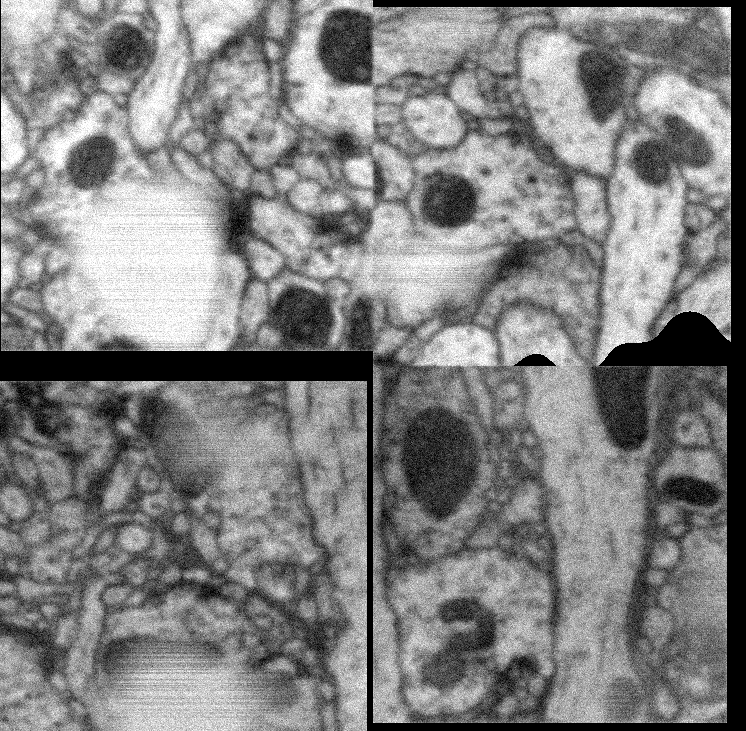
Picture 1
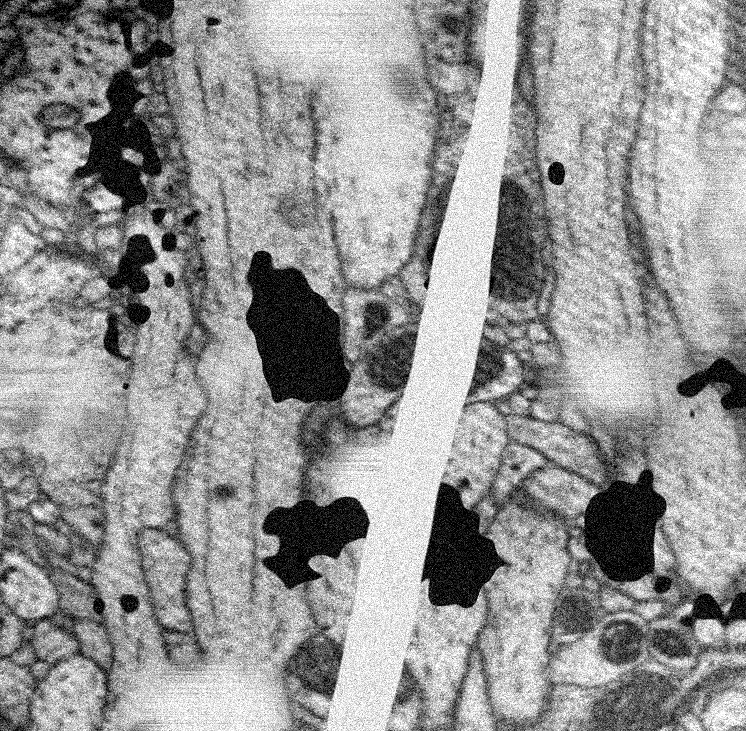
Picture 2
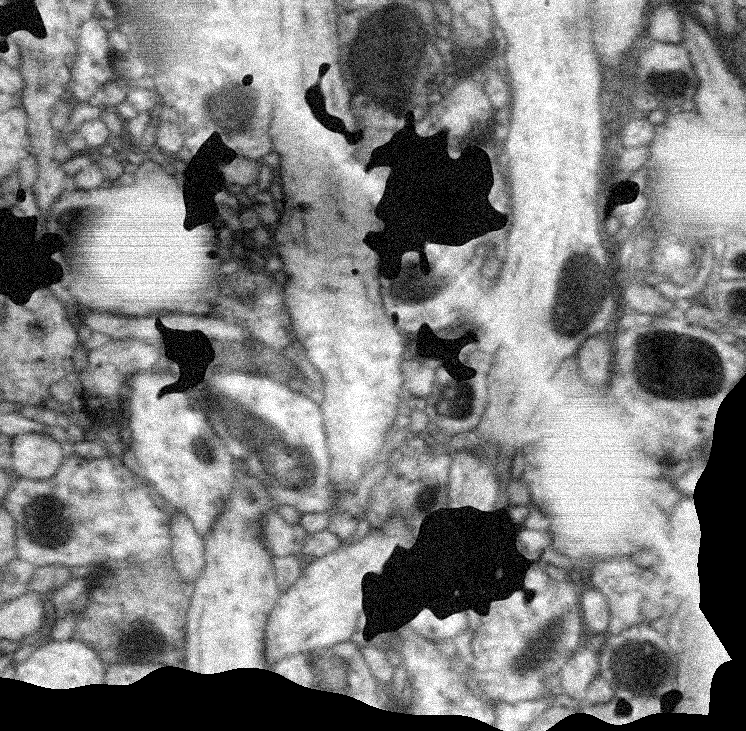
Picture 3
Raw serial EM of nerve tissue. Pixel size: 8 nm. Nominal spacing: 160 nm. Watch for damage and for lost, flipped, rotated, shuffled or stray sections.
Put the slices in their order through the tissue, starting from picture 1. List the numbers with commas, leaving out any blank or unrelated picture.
1, 3, 2

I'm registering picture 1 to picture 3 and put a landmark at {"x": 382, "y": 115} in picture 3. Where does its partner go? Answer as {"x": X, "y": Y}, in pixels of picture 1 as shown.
{"x": 422, "y": 530}

